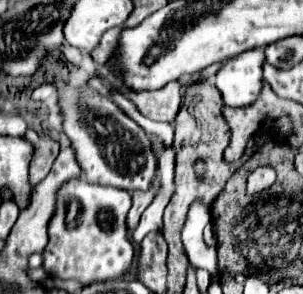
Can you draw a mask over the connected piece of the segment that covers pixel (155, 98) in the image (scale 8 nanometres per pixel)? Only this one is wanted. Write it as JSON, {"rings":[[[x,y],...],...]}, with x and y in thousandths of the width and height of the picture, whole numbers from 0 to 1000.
{"rings":[[[568,276],[521,310],[422,310],[409,323],[449,357],[449,371],[502,405],[502,412],[574,412],[587,384],[587,337],[594,337],[601,276]]]}

